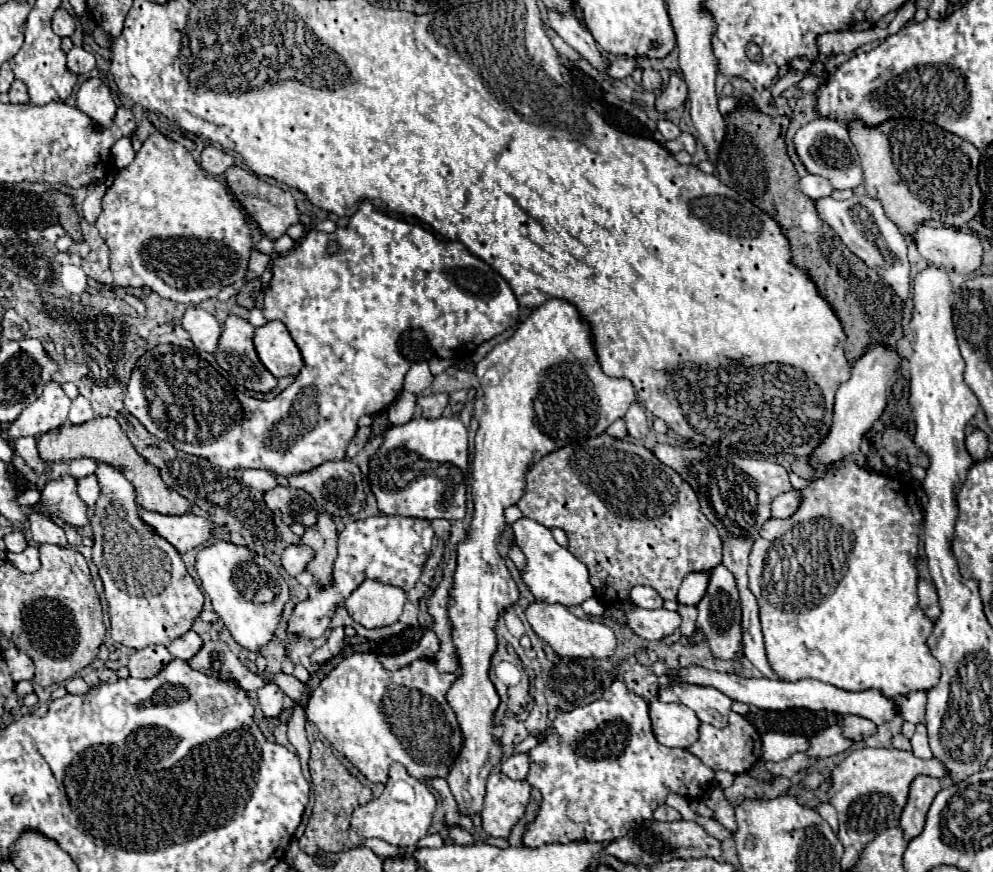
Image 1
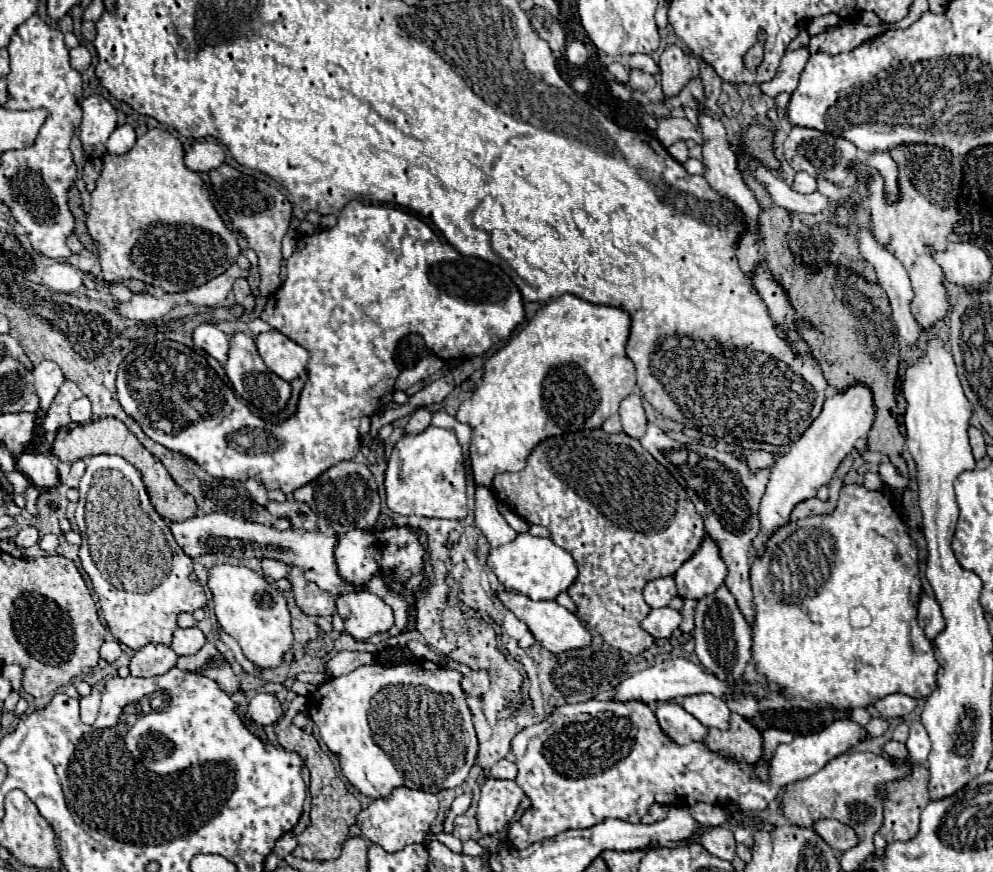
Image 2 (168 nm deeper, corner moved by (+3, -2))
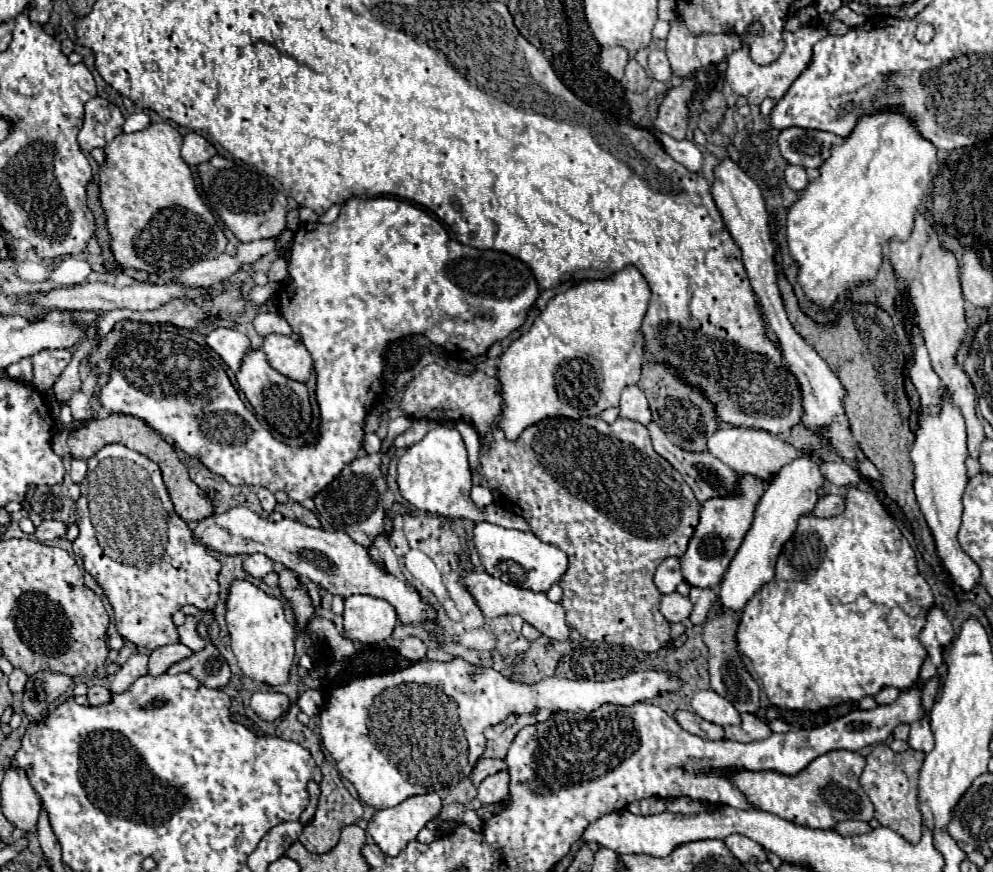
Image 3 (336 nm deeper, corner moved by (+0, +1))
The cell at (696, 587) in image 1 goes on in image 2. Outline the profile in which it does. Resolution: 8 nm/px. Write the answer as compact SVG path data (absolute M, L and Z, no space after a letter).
M705 537L701 549L675 573L675 583L681 599L701 599L721 587L725 577L727 565L713 541Z

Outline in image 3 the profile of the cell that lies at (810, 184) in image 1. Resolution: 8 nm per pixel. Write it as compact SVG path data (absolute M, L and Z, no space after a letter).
M788 166L784 170L784 180L796 192L804 190L804 186L808 184L808 176L806 176L806 170L802 166Z

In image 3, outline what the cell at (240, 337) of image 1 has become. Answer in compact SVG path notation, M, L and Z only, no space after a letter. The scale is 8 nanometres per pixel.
M252 350L246 354L240 372L236 372L236 380L242 392L246 394L248 402L252 404L254 412L262 416L276 432L280 432L282 436L300 436L308 430L312 420L312 406L306 384L290 380L280 372L276 372L268 364L266 354L262 350Z

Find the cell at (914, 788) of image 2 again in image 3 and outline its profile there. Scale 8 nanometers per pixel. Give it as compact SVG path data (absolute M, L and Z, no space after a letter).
M878 744L868 756L860 774L860 786L874 804L874 818L900 834L906 842L916 844L922 834L920 810L918 810L918 776L924 762L924 752L908 748L906 752L894 752L886 744Z

